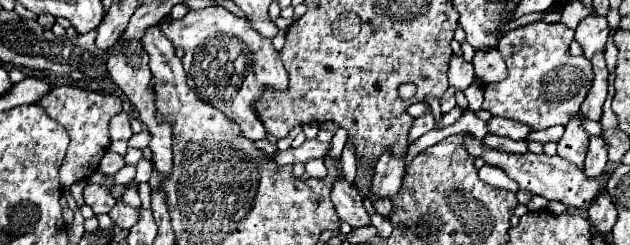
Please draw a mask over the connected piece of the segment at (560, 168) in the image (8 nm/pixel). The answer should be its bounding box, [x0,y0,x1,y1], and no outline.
[463,133,609,211]

